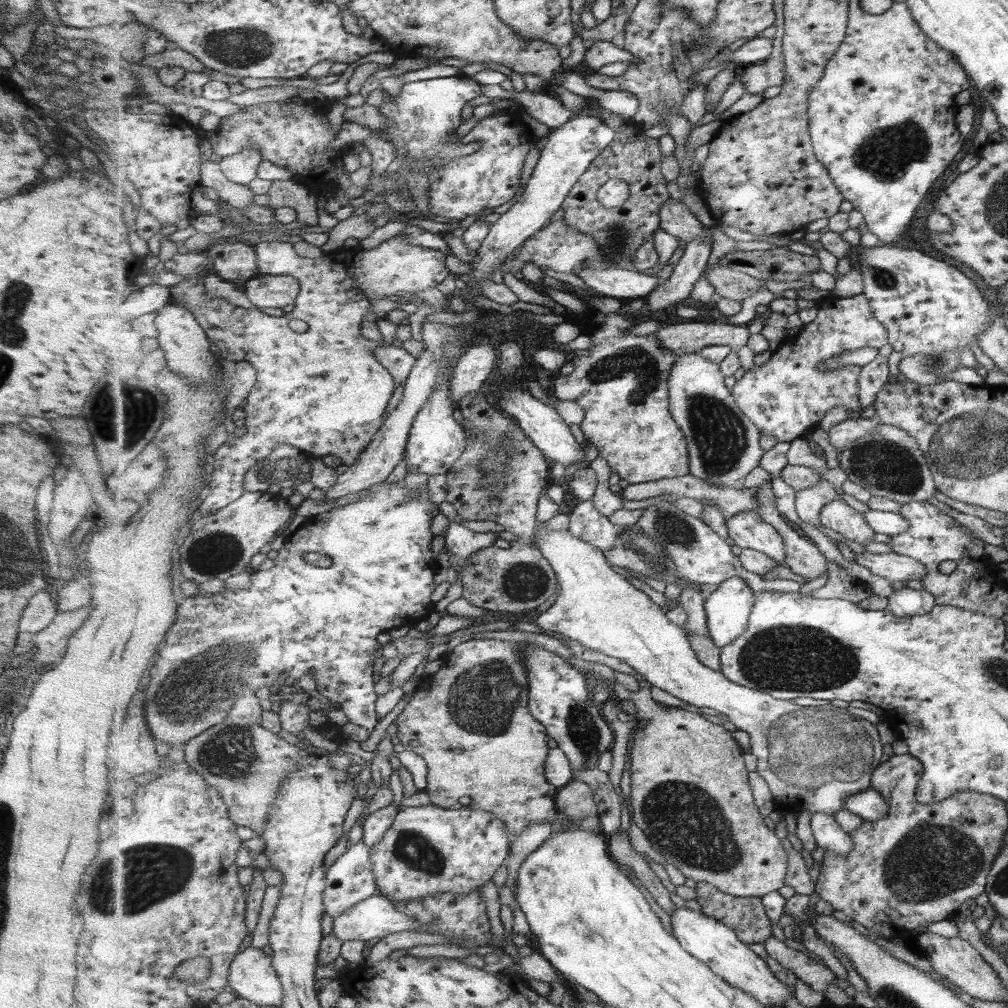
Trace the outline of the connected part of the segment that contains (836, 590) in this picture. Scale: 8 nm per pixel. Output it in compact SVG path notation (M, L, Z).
M827 560L827 566L829 566L827 582L812 591L811 595L823 600L843 599L859 604L874 593L868 582L849 575L837 563Z

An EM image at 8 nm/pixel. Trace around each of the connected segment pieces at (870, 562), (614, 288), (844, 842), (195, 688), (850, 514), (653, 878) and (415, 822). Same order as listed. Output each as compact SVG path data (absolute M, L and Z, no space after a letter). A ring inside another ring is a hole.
M865 551L865 554L856 555L856 563L869 568L873 575L887 578L891 582L921 581L923 577L927 577L925 565L909 556L896 553L873 554L873 552Z
M607 267L603 270L583 269L578 277L598 295L620 301L644 300L659 286L661 279L655 274Z
M814 812L812 814L812 829L818 846L823 850L836 852L838 855L852 853L854 844L850 833L845 832L830 814Z
M403 481L383 484L383 490L375 490L377 498L367 498L363 502L359 500L347 506L331 509L324 516L312 519L301 530L297 530L295 534L289 536L280 549L277 559L275 559L275 566L269 570L253 572L249 587L244 589L225 588L222 592L209 594L199 593L182 600L178 608L177 622L171 629L166 641L162 643L159 649L159 660L155 659L155 668L151 668L151 674L149 674L150 677L146 682L147 686L145 686L146 721L158 742L169 744L171 748L183 747L202 732L223 722L229 716L229 711L233 705L233 696L242 694L244 688L257 692L263 686L269 687L276 683L280 686L294 686L299 678L311 669L315 670L313 678L319 693L341 705L342 711L353 724L373 730L379 724L377 718L380 717L376 711L376 703L380 696L375 694L375 680L373 680L375 678L373 676L375 674L373 661L376 659L376 650L379 644L377 636L381 633L389 633L391 630L399 628L399 626L415 628L418 622L427 619L428 614L434 611L433 605L435 602L431 602L431 596L435 592L435 574L437 574L440 567L435 559L435 516L431 516L431 509L437 507L437 505L435 505L435 502L428 500L427 486L418 493L418 497L413 496L414 492L405 489ZM309 552L327 554L335 560L335 564L327 570L319 570L317 566L309 564L303 558L303 555ZM281 674L287 674L288 677L278 681Z
M833 500L821 511L821 521L824 527L839 533L843 538L864 545L874 542L875 529L867 525L865 514L853 510L843 500Z
M619 829L608 838L610 855L618 861L618 864L624 864L630 868L644 887L651 892L652 898L663 910L672 915L676 907L671 902L671 893L663 886L661 878L651 870L645 857L634 849L628 831L623 832L622 829Z
M410 806L401 808L390 831L371 847L372 871L380 894L404 901L452 892L469 895L506 863L512 841L505 820L481 808Z

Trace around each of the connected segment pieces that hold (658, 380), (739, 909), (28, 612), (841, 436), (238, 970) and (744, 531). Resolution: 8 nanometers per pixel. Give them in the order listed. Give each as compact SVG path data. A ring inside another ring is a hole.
M589 311L582 312L575 318L565 313L570 323L576 325L581 334L592 338L590 353L587 357L574 357L574 370L570 374L561 373L552 381L553 394L561 400L577 401L586 410L585 420L580 424L584 438L597 448L599 458L604 458L610 470L629 482L639 484L661 479L670 479L690 473L690 451L686 436L677 424L670 409L670 378L672 366L678 354L664 347L655 334L635 336L627 330L635 320L625 314L608 313L604 323L595 322L589 317Z
M701 881L696 883L697 901L701 911L711 918L723 921L731 928L735 929L738 937L747 943L767 942L772 936L771 920L765 914L765 906L761 902L761 897L740 897L719 890L714 884Z
M47 589L36 592L29 598L18 620L18 632L33 636L45 628L56 613L53 598L54 595Z
M875 414L869 418L845 419L839 424L833 425L829 432L829 442L838 452L844 451L849 443L856 442L861 437L876 431L882 420Z
M249 945L234 958L228 986L236 996L260 1007L283 1006L283 984L273 967L272 956L261 948Z
M745 511L729 518L727 522L729 536L735 545L752 548L777 560L780 565L787 562L787 540L775 526L767 523L757 511Z

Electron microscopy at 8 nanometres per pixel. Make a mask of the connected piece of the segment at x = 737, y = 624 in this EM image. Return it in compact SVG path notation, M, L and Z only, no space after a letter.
M743 577L721 583L705 601L709 637L719 648L734 644L747 633L757 593Z

